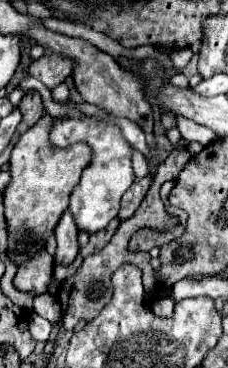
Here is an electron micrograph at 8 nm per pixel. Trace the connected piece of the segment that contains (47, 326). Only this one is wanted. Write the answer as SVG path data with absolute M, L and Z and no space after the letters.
M29 313L29 331L31 331L31 337L35 341L41 341L41 343L47 343L49 335L51 335L51 323L43 317L39 317L37 313Z

